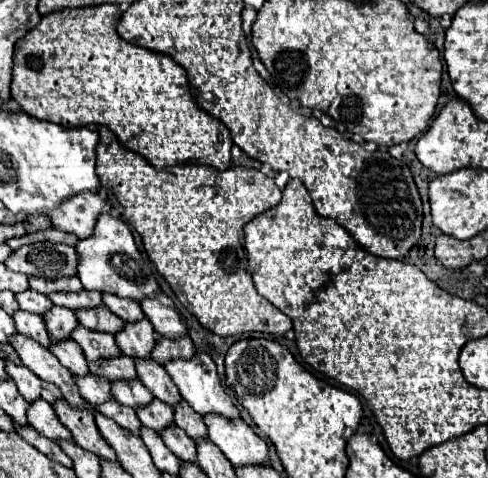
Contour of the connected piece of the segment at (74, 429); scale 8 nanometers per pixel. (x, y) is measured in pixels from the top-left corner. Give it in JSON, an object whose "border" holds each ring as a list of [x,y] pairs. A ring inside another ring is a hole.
{"border":[[[60,400],[54,404],[54,410],[60,418],[60,422],[72,432],[74,442],[78,446],[82,446],[84,450],[94,452],[98,458],[102,460],[112,460],[116,462],[116,454],[114,450],[104,442],[104,438],[100,436],[100,432],[96,430],[96,422],[94,422],[94,412],[90,410],[74,410],[68,406],[68,402]]]}

